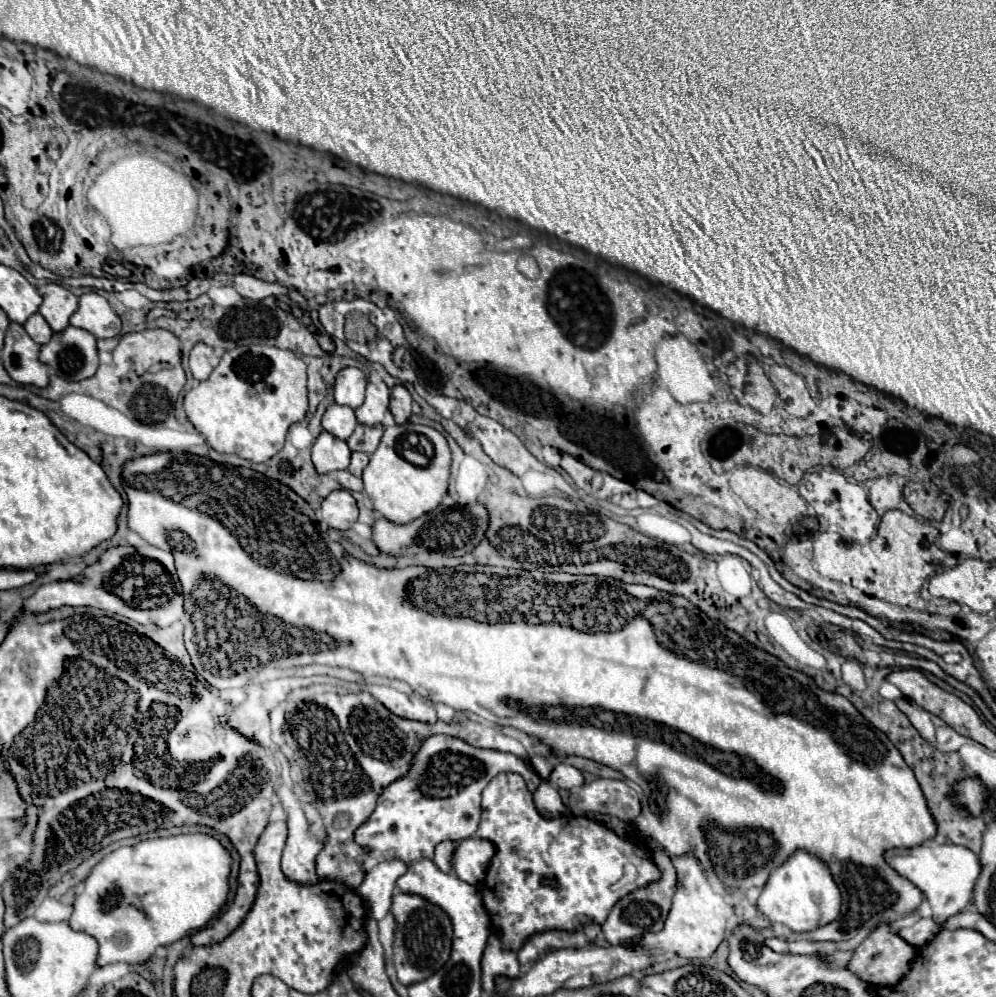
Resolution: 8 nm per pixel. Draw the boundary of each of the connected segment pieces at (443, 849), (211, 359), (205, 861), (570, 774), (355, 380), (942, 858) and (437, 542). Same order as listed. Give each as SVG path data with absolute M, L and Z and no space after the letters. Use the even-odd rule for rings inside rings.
M444 841L444 843L438 843L436 845L436 853L434 853L434 863L440 871L444 873L452 873L452 857L454 857L454 851L456 851L456 843L452 841Z
M198 343L192 351L190 351L190 371L194 375L194 379L198 381L204 381L208 379L208 375L212 373L212 369L218 365L218 357L214 355L214 349L204 345L204 343Z
M178 835L162 839L144 839L130 847L120 847L108 853L84 879L84 887L74 899L74 911L70 917L70 927L92 935L98 945L98 965L108 965L116 961L124 963L144 963L150 959L156 947L170 945L190 931L202 929L224 905L228 893L228 873L230 855L226 849L210 835ZM146 895L146 911L134 905L136 897Z
M558 763L550 775L550 783L558 789L574 789L584 785L584 777L578 769L568 763Z
M348 367L342 369L340 375L336 377L334 383L334 399L338 405L348 405L352 409L360 407L360 403L364 403L364 389L366 389L366 375L356 369L356 367Z
M928 841L910 849L886 851L884 859L898 875L904 875L904 879L916 883L916 887L924 891L924 897L932 907L932 919L936 923L944 923L948 917L960 913L968 905L974 895L974 883L980 875L978 855L960 845L938 845Z
M482 505L468 507L438 507L406 525L394 525L388 519L378 519L372 527L372 541L382 555L416 555L422 551L442 551L446 555L464 555L472 551L488 527L488 513Z

